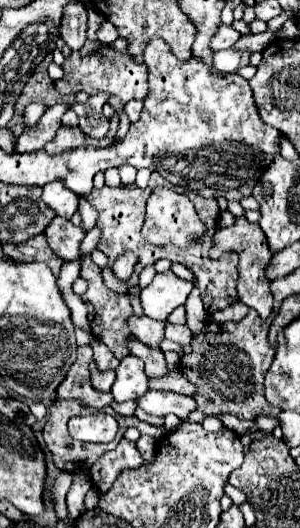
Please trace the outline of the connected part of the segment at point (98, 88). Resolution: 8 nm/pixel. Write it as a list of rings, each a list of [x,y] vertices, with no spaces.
[[[88,40],[86,48],[72,52],[64,62],[64,78],[56,82],[56,88],[64,94],[76,94],[80,90],[94,94],[106,92],[118,96],[122,102],[128,100],[144,100],[146,98],[146,66],[136,64],[126,54],[112,54],[110,46],[102,46],[100,42]]]

